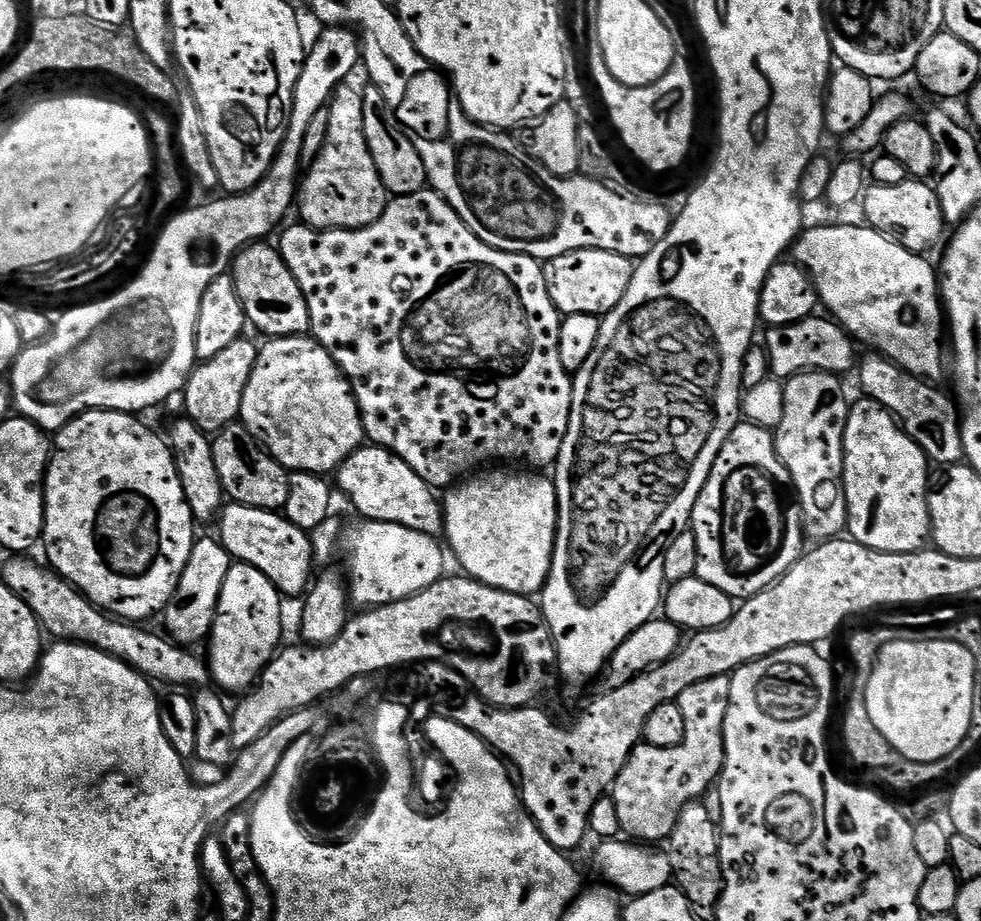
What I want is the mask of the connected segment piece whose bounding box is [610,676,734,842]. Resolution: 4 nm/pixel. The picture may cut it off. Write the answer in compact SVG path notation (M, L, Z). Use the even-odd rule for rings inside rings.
M728 676L698 682L693 686L691 695L704 696L704 708L700 704L683 705L686 738L682 738L678 746L669 748L641 742L626 758L626 766L622 766L610 789L618 810L620 831L625 837L637 842L667 841L685 806L704 798L708 787L719 781L724 771L724 720L730 715L733 687L733 681Z

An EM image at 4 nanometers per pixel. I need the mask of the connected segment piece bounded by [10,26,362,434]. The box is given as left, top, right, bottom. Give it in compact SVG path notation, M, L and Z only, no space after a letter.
M328 26L323 31L313 44L311 41L307 49L302 74L298 74L298 86L294 86L288 128L284 132L274 162L268 167L268 173L248 192L224 194L221 195L221 200L212 200L209 204L200 204L197 208L186 209L185 212L177 211L171 217L173 220L165 226L156 249L150 252L146 263L131 277L133 280L121 292L116 292L105 300L80 302L61 311L57 315L61 316L57 320L55 317L44 340L27 345L21 351L10 369L10 387L15 411L23 419L32 420L45 433L55 434L84 412L103 410L144 414L140 412L158 407L175 392L176 395L183 393L190 374L198 363L194 342L198 326L198 306L202 306L202 294L206 294L206 286L210 286L214 278L225 275L231 269L232 261L247 244L263 241L285 223L284 215L291 208L293 211L298 200L298 181L302 176L300 159L302 142L306 142L306 129L314 119L314 114L327 109L333 92L347 81L344 79L355 68L361 67L360 38L353 29L347 26Z

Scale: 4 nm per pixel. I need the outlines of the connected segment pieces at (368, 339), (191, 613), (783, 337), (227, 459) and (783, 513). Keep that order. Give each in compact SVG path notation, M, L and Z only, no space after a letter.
M431 190L389 199L382 218L365 228L321 230L303 222L295 223L289 223L279 233L279 254L286 266L290 266L290 274L294 274L298 286L302 286L302 294L306 294L311 335L332 355L336 365L348 377L360 407L365 437L373 445L389 448L434 490L444 490L455 485L461 478L491 465L488 464L491 460L509 460L516 464L512 466L527 466L532 470L551 469L555 465L562 450L562 442L566 442L566 430L570 426L573 377L562 366L562 358L558 354L562 313L554 306L546 290L544 264L541 261L533 256L503 252L494 246L486 246L486 242L482 242L482 238L478 238L474 230L466 226L466 222L462 222L460 215L437 192Z
M197 539L190 550L190 562L186 562L186 570L182 570L182 578L164 608L163 631L181 646L203 645L212 635L212 627L216 621L218 598L222 594L222 582L226 582L226 574L233 563L230 553L224 549L219 539Z
M820 314L808 316L802 322L768 328L762 343L768 349L771 375L776 378L797 376L799 372L844 372L853 371L857 363L853 337L835 319L823 320Z
M242 423L228 424L211 437L214 450L214 466L218 466L218 478L222 478L224 495L233 504L254 506L258 510L280 512L290 495L290 473L262 447Z
M741 422L730 434L730 438L726 438L726 442L706 478L706 486L702 486L702 494L698 494L698 502L692 511L690 531L698 542L696 575L700 577L702 582L710 582L710 586L718 586L718 590L722 590L727 596L733 598L747 598L758 594L763 588L768 588L776 583L781 576L784 576L790 570L793 562L800 559L806 548L806 543L804 544L804 540L806 541L804 517L800 515L800 501L796 499L796 487L792 484L786 466L780 461L776 453L776 437L767 427L751 422Z

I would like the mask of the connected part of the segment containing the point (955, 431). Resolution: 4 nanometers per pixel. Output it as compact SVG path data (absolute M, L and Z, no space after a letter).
M871 354L859 361L860 388L865 397L878 402L887 412L891 412L900 422L900 427L907 432L933 465L947 466L964 460L964 442L960 429L961 413L953 397L936 389L935 383L929 382L912 372L905 372L900 365L887 356Z

